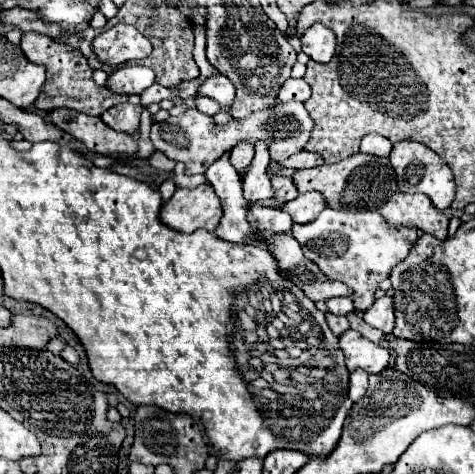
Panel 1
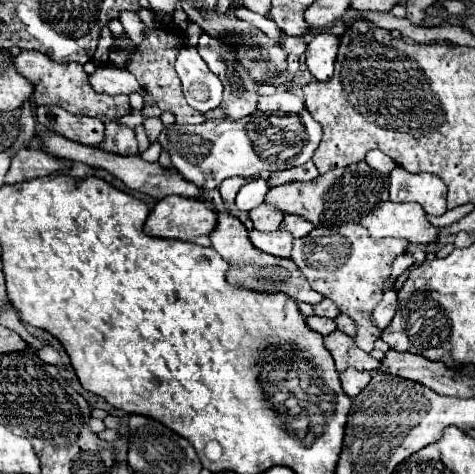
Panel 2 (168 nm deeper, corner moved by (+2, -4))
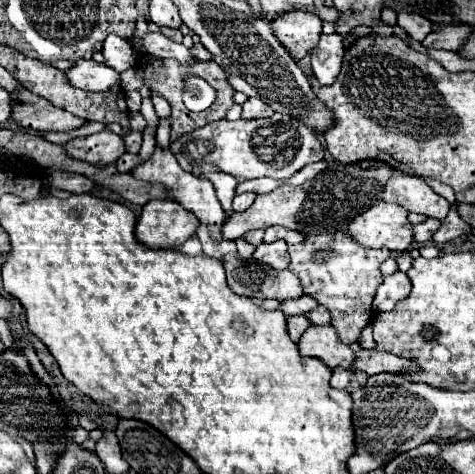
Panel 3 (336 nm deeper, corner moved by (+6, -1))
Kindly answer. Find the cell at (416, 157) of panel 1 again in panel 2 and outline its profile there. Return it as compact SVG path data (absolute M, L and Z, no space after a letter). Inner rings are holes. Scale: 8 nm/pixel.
M395 166L389 174L389 184L393 202L417 202L431 216L447 212L447 186L435 174L409 174L405 168Z

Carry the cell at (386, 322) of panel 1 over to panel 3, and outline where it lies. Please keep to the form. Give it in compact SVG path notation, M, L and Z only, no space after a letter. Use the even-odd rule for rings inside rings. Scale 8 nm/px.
M395 271L393 275L385 277L373 299L373 313L391 311L397 305L397 301L401 301L409 295L409 291L411 291L411 281L409 281L407 273Z

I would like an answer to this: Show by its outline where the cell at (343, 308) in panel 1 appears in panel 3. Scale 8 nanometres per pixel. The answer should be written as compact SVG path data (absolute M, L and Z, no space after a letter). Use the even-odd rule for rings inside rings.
M307 295L303 297L297 297L297 299L289 299L289 301L283 301L279 305L279 311L283 311L285 315L305 315L307 311L311 311L313 307L317 307L319 303Z

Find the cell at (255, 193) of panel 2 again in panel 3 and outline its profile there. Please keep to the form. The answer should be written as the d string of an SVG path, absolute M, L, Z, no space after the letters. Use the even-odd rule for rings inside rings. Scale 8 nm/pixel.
M255 193L235 195L235 199L233 199L233 211L245 211L245 209L251 207L253 201L255 201Z

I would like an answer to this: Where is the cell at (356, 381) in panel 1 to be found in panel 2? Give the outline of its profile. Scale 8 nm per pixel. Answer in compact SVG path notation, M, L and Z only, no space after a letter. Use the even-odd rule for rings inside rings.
M353 368L341 372L341 384L349 398L355 398L369 384L369 380L371 380L371 372L359 372Z

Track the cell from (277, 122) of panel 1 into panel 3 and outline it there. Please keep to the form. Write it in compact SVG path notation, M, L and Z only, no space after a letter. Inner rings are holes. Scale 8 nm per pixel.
M281 113L255 121L215 121L201 129L195 129L193 133L183 135L169 149L183 171L191 171L193 167L201 167L203 163L213 163L223 173L229 173L237 179L287 179L289 175L295 175L301 167L321 161L325 153L319 137L309 127Z

